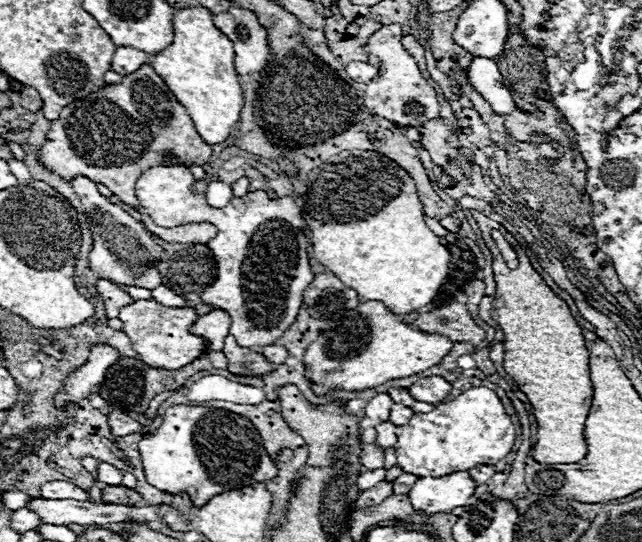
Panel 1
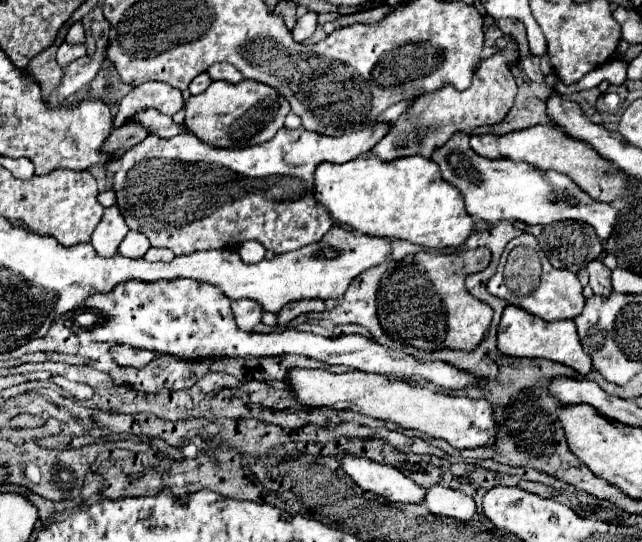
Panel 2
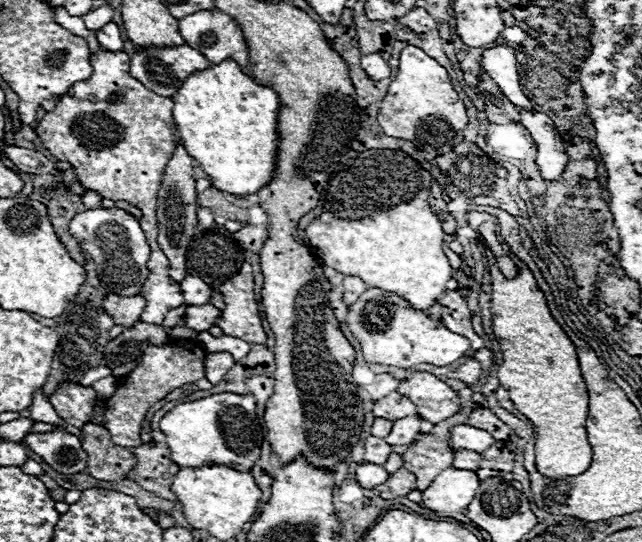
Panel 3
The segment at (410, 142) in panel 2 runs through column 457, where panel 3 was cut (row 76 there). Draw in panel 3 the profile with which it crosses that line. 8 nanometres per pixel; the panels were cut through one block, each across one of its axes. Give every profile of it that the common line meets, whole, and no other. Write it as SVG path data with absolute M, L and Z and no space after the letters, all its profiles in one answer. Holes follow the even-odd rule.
M100 50L98 54L92 54L92 76L84 82L76 82L68 90L66 96L60 98L58 106L52 112L46 112L40 120L36 134L42 140L42 146L50 150L50 154L56 160L68 162L76 174L76 182L84 188L100 192L104 198L110 200L126 200L142 210L140 226L144 230L144 236L148 238L148 244L152 248L152 258L148 260L148 268L152 274L148 276L148 282L144 282L144 290L140 290L140 296L146 300L146 308L142 314L142 322L148 324L162 324L164 316L172 310L182 306L182 290L168 278L168 258L160 250L156 238L158 238L158 220L156 220L156 198L160 190L160 182L166 170L168 160L172 158L176 150L176 124L172 120L172 100L166 96L158 96L156 92L146 90L136 78L130 76L130 58L124 52L108 52Z

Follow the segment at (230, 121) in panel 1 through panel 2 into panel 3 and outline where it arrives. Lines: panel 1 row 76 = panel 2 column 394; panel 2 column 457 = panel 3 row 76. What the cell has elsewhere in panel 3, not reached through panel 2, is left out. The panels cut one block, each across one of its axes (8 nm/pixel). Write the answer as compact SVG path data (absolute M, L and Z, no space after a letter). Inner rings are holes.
M224 60L220 64L208 66L204 70L192 72L180 90L172 96L174 108L172 116L178 126L178 134L182 138L182 146L186 152L198 160L202 170L210 176L212 186L222 192L230 192L236 196L246 196L258 192L264 184L270 182L276 164L276 112L278 112L278 96L256 84L248 78L234 60Z

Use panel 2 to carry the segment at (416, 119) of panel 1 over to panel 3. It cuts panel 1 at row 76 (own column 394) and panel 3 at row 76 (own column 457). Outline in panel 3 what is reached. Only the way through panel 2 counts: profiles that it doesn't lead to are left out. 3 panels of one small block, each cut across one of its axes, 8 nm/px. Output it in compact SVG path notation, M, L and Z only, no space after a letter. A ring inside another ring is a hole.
M406 46L400 52L400 70L382 100L378 122L384 134L392 138L410 140L418 150L448 154L456 144L464 140L464 128L468 126L468 114L464 102L458 98L450 84L448 72L416 46Z

